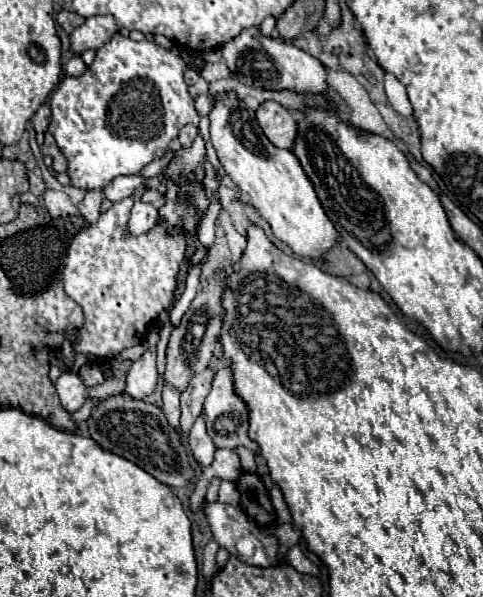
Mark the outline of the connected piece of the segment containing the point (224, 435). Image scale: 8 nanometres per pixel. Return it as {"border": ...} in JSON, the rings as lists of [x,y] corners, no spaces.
{"border":[[[221,368],[215,378],[213,378],[213,386],[207,394],[207,400],[203,404],[203,416],[205,416],[205,424],[207,424],[207,434],[211,436],[215,448],[229,448],[235,450],[237,446],[245,446],[247,450],[257,450],[257,444],[253,440],[249,440],[247,436],[247,406],[241,402],[241,398],[237,398],[237,394],[233,394],[233,374],[229,368]]]}

